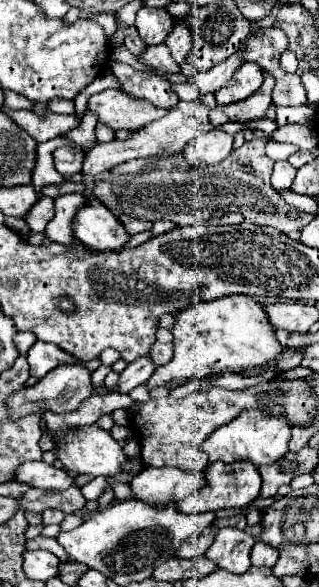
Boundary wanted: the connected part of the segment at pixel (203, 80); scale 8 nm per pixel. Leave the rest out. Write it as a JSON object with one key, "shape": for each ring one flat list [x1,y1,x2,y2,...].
{"shape":[[241,48,229,60,213,66,213,70,201,72,197,76,197,92,199,92,199,96,203,96,203,94,215,94,219,88,223,88,229,82,229,78,233,76,233,72,237,70,237,66,241,66,243,52,245,52,245,48]]}

